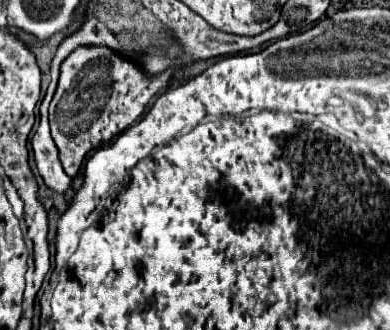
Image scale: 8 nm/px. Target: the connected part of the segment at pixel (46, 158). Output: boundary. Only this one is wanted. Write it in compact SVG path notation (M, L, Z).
M49 95L41 107L41 121L39 121L39 127L31 139L31 145L33 145L37 169L45 181L45 185L57 193L65 193L71 187L71 177L65 173L65 169L59 161L57 147L55 147L51 133L49 133L49 123L47 123L47 113L45 113L47 103L49 103Z

